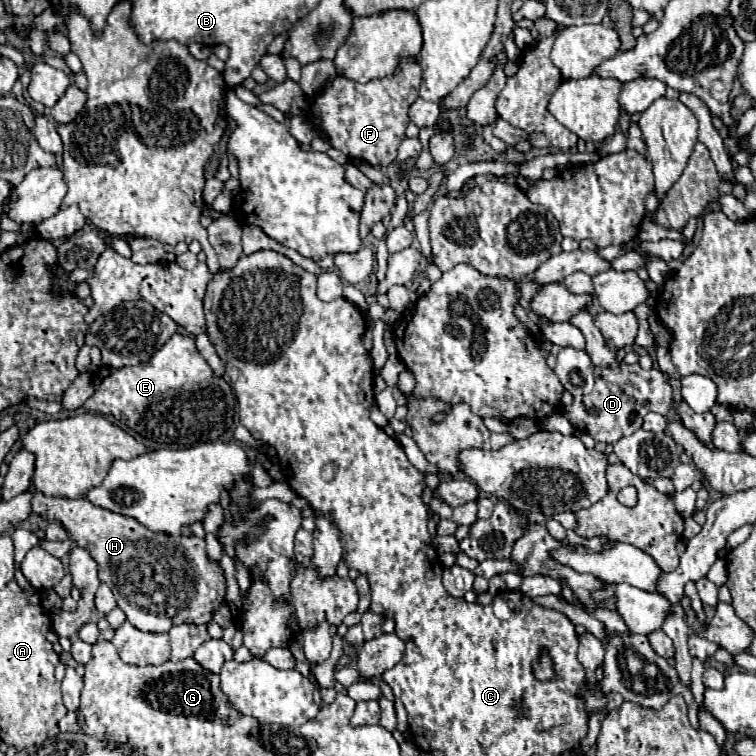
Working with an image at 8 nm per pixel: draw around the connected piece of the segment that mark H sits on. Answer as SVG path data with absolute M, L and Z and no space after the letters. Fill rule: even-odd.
M33 492L31 510L47 522L61 522L71 534L71 540L93 556L99 568L99 580L111 586L117 606L143 632L169 632L177 624L207 624L225 602L227 582L221 562L207 556L203 538L151 532L135 518L97 508L85 498L69 500Z

